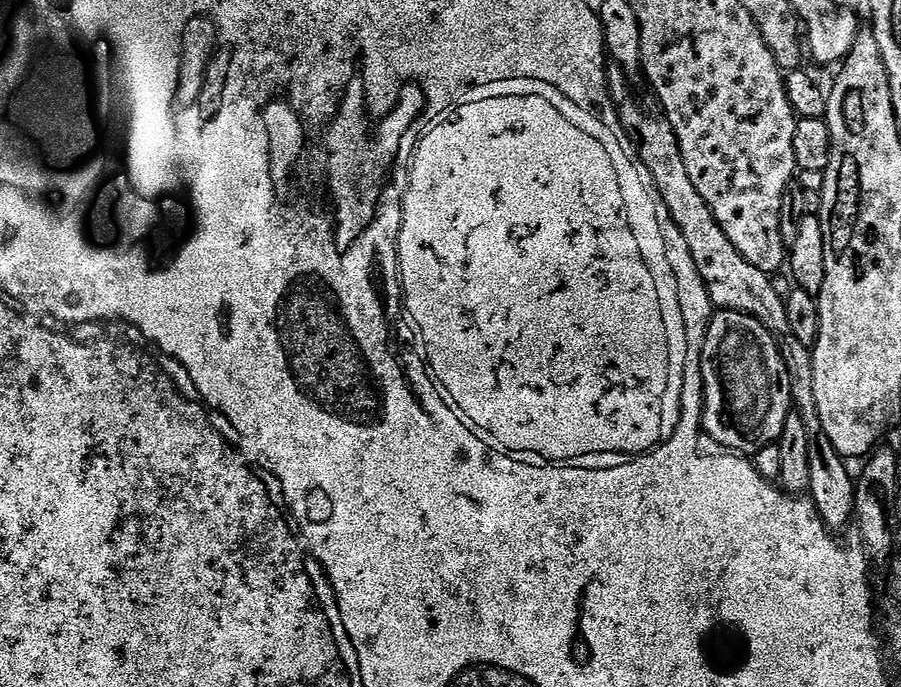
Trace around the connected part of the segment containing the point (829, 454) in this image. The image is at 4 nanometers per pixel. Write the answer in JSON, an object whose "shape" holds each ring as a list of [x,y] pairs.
{"shape":[[[609,63],[607,69],[608,94],[612,97],[612,105],[616,107],[616,113],[622,122],[624,131],[628,133],[632,140],[632,146],[636,149],[636,156],[650,174],[658,194],[670,214],[670,218],[678,226],[678,230],[682,230],[682,238],[686,238],[686,246],[690,246],[690,258],[694,258],[694,266],[698,266],[698,274],[706,286],[708,296],[712,299],[713,305],[725,312],[741,312],[742,314],[758,318],[758,322],[762,322],[762,326],[766,326],[766,330],[770,330],[770,334],[776,338],[782,358],[786,362],[786,370],[790,374],[794,410],[802,418],[805,427],[810,430],[808,434],[808,450],[810,452],[810,486],[808,487],[808,492],[810,493],[812,505],[816,507],[822,522],[829,530],[846,527],[853,519],[853,512],[855,510],[856,485],[854,483],[854,476],[848,473],[849,465],[844,457],[838,454],[838,450],[834,450],[834,446],[830,446],[830,440],[826,438],[826,434],[822,430],[822,422],[818,422],[818,402],[814,402],[812,353],[806,346],[802,346],[791,332],[785,300],[778,297],[777,293],[775,293],[771,285],[772,276],[769,273],[758,270],[758,266],[750,266],[750,262],[746,262],[746,258],[742,258],[742,254],[738,254],[738,250],[734,250],[734,242],[730,242],[730,238],[726,238],[726,234],[722,230],[720,223],[714,218],[710,206],[706,206],[702,194],[698,194],[698,190],[694,190],[694,181],[686,171],[686,162],[682,162],[682,150],[678,146],[678,138],[674,134],[667,116],[663,114],[655,116],[654,113],[647,112],[644,109],[643,102],[632,97],[632,84],[628,81],[631,79],[629,73],[625,72],[624,69],[619,68],[617,64],[613,63]]]}

